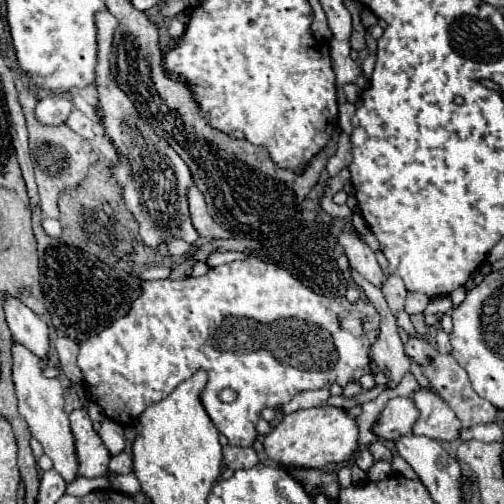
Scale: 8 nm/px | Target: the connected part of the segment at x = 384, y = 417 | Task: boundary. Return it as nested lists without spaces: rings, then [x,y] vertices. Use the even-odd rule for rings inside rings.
[[[393,398],[385,404],[375,426],[375,434],[383,440],[395,440],[403,434],[409,434],[417,418],[419,410],[413,398]]]

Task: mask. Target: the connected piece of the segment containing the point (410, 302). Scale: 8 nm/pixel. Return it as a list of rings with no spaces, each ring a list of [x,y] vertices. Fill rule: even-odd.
[[[409,292],[407,300],[405,300],[405,312],[407,314],[419,314],[419,312],[423,312],[427,308],[429,302],[431,302],[429,296],[419,294],[419,292]]]

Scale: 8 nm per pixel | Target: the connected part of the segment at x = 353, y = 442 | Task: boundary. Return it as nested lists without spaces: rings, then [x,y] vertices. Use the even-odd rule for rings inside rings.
[[[317,406],[307,410],[297,410],[281,420],[279,426],[263,438],[269,458],[279,466],[307,466],[323,468],[325,464],[339,464],[353,458],[359,450],[359,428],[355,418],[345,408]]]

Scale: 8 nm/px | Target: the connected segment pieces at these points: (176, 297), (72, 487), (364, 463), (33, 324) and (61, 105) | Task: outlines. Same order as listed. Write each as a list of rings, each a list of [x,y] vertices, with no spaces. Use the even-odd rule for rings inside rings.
[[[247,258],[247,260],[235,260],[231,264],[223,264],[223,266],[217,266],[217,268],[209,268],[207,274],[199,276],[199,278],[193,278],[193,276],[187,276],[183,280],[151,280],[151,282],[143,282],[141,284],[141,296],[137,300],[133,300],[133,306],[129,308],[129,314],[121,316],[117,322],[109,324],[105,330],[101,330],[101,334],[95,334],[93,338],[81,342],[81,350],[79,350],[79,356],[77,356],[77,366],[79,370],[83,372],[83,384],[91,396],[91,400],[103,410],[103,414],[119,424],[131,424],[135,418],[141,416],[141,412],[163,400],[165,396],[171,394],[171,390],[187,380],[189,376],[193,376],[197,370],[205,370],[207,372],[207,386],[205,390],[201,390],[201,402],[203,402],[203,408],[207,410],[209,418],[213,420],[213,424],[217,426],[217,430],[227,436],[229,444],[231,446],[253,446],[253,442],[257,440],[257,422],[261,418],[261,412],[265,408],[279,408],[283,404],[287,404],[295,394],[303,392],[303,390],[317,390],[317,388],[325,388],[325,386],[331,386],[331,384],[339,384],[339,386],[347,386],[349,382],[357,382],[359,376],[363,376],[365,372],[369,372],[369,348],[371,344],[377,340],[377,334],[379,334],[379,314],[377,310],[373,308],[373,304],[369,302],[347,302],[347,298],[325,298],[325,296],[319,296],[315,294],[313,290],[309,290],[307,286],[303,286],[299,280],[295,280],[287,270],[271,264],[271,262],[263,262],[259,258]],[[225,388],[231,388],[237,398],[235,402],[231,404],[219,404],[219,392],[225,390]]]
[[[99,476],[99,478],[75,478],[73,482],[67,484],[67,490],[65,494],[71,494],[71,496],[85,496],[93,490],[101,490],[101,488],[107,488],[109,486],[109,478],[107,476]]]
[[[361,448],[361,450],[355,454],[355,464],[357,464],[361,470],[369,470],[369,468],[375,464],[375,458],[373,458],[373,454],[371,454],[367,448]]]
[[[5,294],[3,306],[13,338],[23,346],[27,346],[39,358],[45,358],[49,354],[47,324],[33,310],[29,310],[19,298]]]
[[[47,96],[47,98],[41,98],[37,102],[35,118],[43,126],[57,126],[57,124],[63,124],[67,120],[71,110],[73,110],[73,104],[71,104],[69,98],[65,98],[65,96]]]

